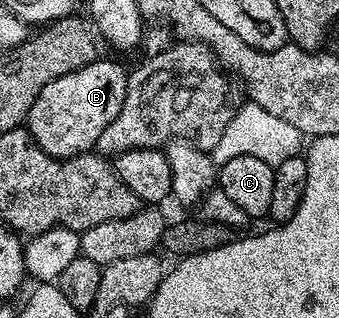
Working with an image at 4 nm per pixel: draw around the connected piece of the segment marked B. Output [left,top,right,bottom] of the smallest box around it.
[28,60,127,158]

